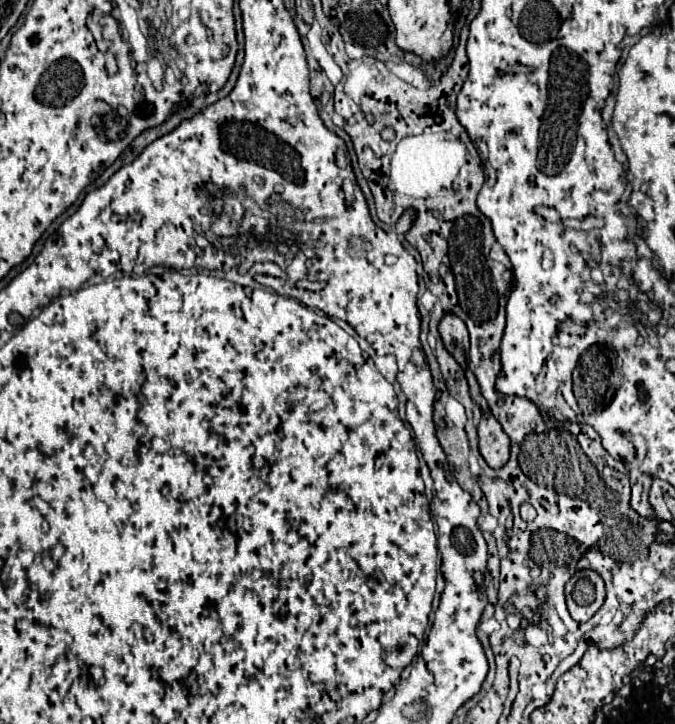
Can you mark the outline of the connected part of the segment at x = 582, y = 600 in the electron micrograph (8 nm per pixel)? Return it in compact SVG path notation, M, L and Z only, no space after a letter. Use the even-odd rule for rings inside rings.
M577 570L565 586L565 596L571 618L587 622L605 600L603 578L595 570Z

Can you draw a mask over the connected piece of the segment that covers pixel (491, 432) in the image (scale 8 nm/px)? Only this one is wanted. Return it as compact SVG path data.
M489 416L481 418L479 426L479 452L491 468L501 468L509 460L509 436L503 432L501 424Z

